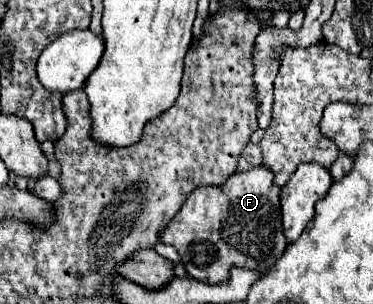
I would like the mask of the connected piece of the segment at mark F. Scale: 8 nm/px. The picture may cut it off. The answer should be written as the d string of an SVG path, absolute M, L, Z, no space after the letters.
M253 167L245 173L235 173L223 187L199 187L187 197L181 211L171 219L169 227L161 233L161 241L165 245L173 245L181 255L187 273L203 283L213 285L225 283L231 267L243 267L265 275L287 247L281 225L279 193L281 189L273 185L273 173L265 167Z

